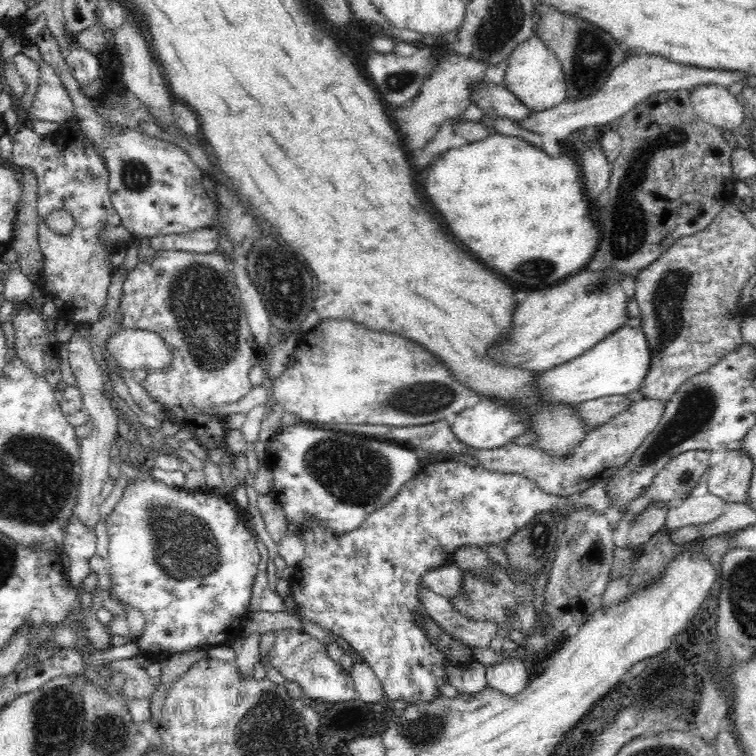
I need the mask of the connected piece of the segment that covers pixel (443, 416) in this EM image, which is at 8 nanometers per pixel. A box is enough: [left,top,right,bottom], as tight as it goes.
[268,318,481,427]

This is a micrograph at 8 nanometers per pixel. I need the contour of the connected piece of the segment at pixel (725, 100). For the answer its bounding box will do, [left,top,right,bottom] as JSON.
[689,85,748,133]

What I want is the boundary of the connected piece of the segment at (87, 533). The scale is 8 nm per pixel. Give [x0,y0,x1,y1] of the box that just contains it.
[64,516,96,585]

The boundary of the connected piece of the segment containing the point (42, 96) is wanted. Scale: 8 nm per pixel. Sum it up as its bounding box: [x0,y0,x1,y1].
[21,45,75,126]

